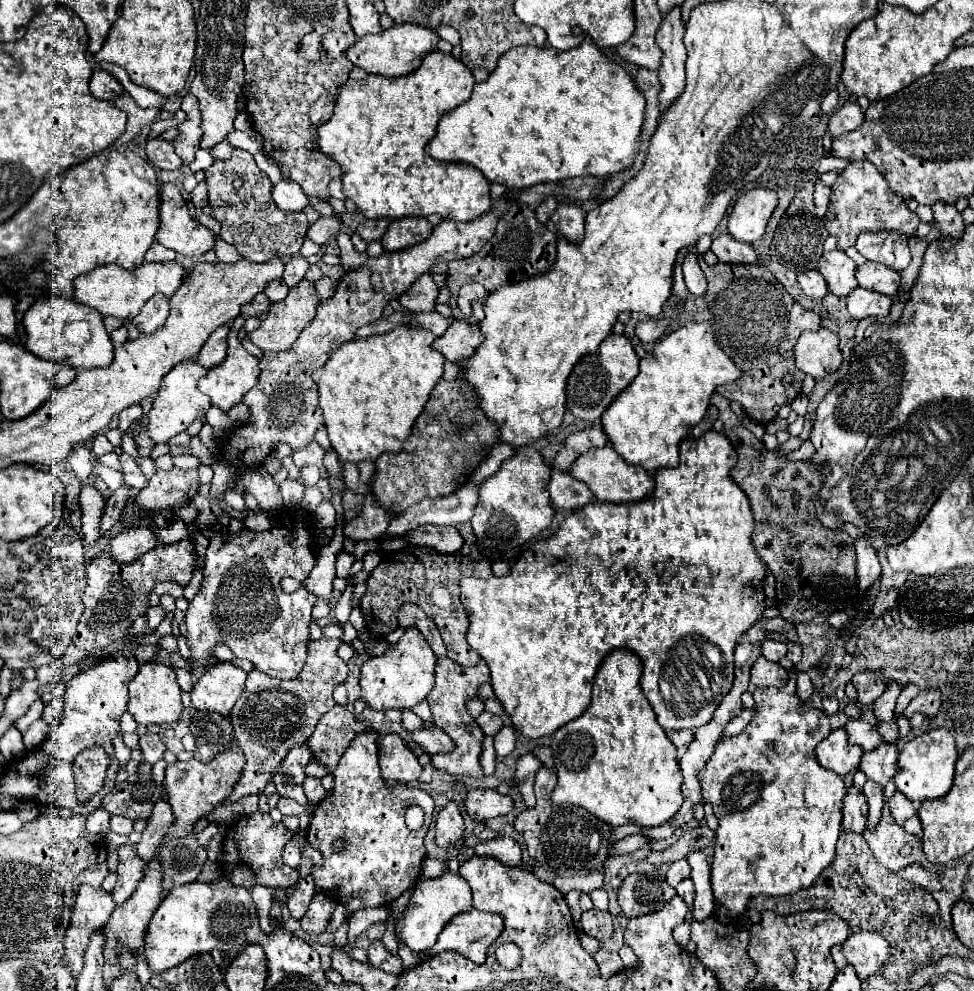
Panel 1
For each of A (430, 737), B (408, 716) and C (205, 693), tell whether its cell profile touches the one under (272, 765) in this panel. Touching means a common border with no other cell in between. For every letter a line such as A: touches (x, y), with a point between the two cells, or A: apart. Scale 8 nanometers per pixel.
A: apart
B: apart
C: touches (239, 696)

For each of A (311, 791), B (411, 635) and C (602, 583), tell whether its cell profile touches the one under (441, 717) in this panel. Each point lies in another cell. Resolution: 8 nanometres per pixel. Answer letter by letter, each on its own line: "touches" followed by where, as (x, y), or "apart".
A: apart
B: touches (434, 678)
C: touches (488, 668)

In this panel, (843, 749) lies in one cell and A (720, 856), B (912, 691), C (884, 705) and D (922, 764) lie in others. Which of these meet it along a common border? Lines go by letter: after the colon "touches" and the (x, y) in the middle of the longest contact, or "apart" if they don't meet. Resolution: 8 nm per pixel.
A: touches (817, 758)
B: apart
C: apart
D: apart

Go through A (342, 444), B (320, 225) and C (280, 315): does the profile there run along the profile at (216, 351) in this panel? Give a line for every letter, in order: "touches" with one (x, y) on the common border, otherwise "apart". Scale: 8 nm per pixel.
A: apart
B: apart
C: apart

